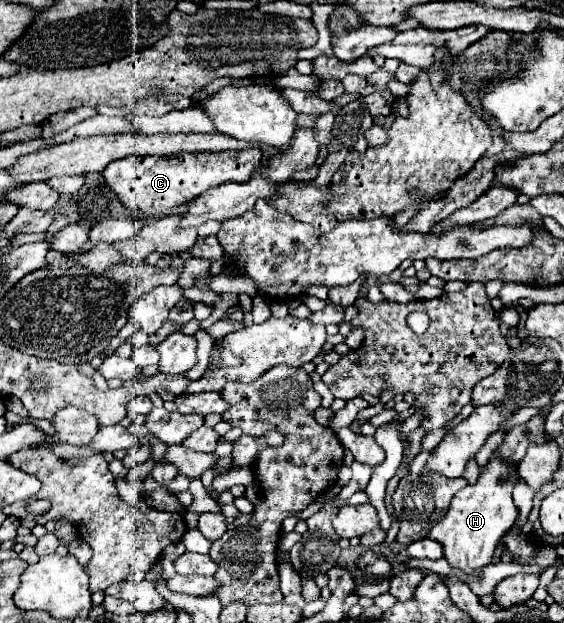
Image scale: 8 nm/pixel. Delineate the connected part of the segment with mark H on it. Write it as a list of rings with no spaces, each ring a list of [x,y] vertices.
[[[492,453],[488,463],[480,469],[478,481],[460,489],[454,495],[448,513],[428,533],[430,539],[442,543],[444,557],[450,567],[462,569],[466,575],[470,575],[478,573],[484,565],[492,561],[498,539],[514,525],[518,517],[518,507],[512,499],[512,491],[518,479],[518,463],[512,463],[498,453]]]

